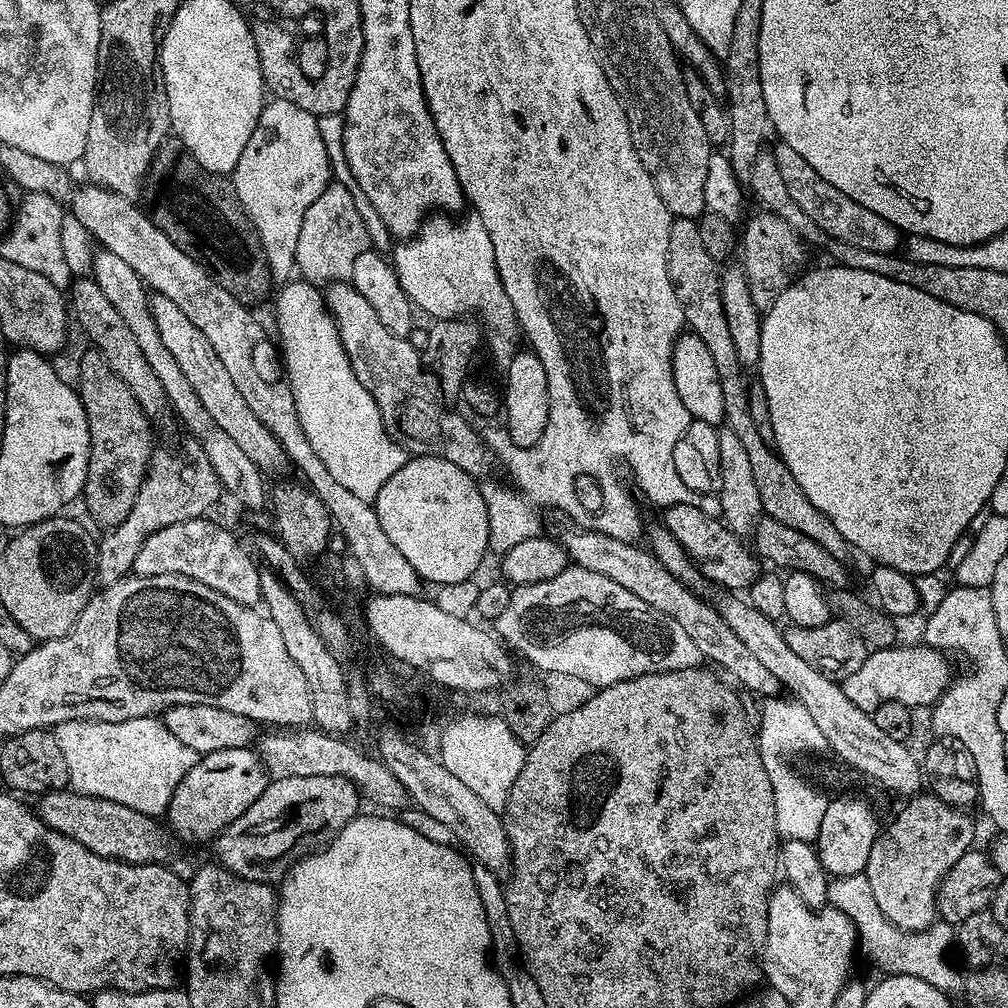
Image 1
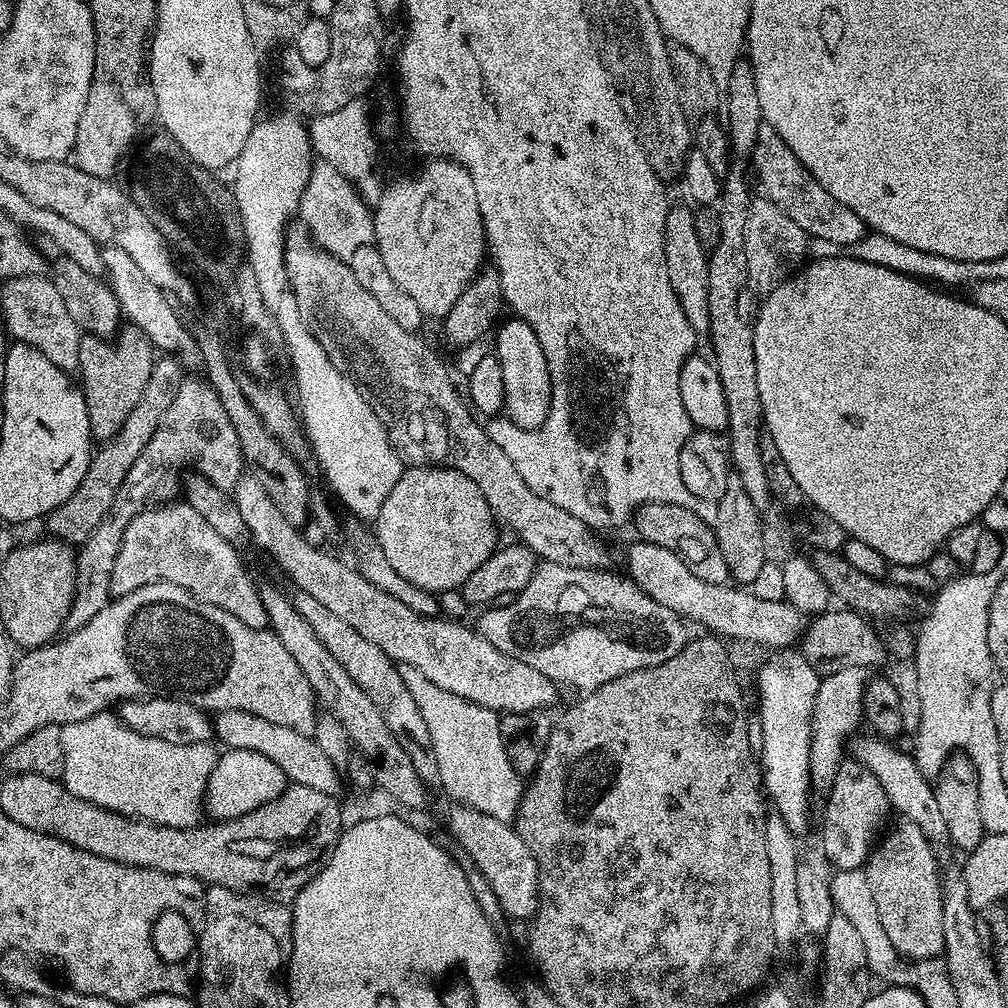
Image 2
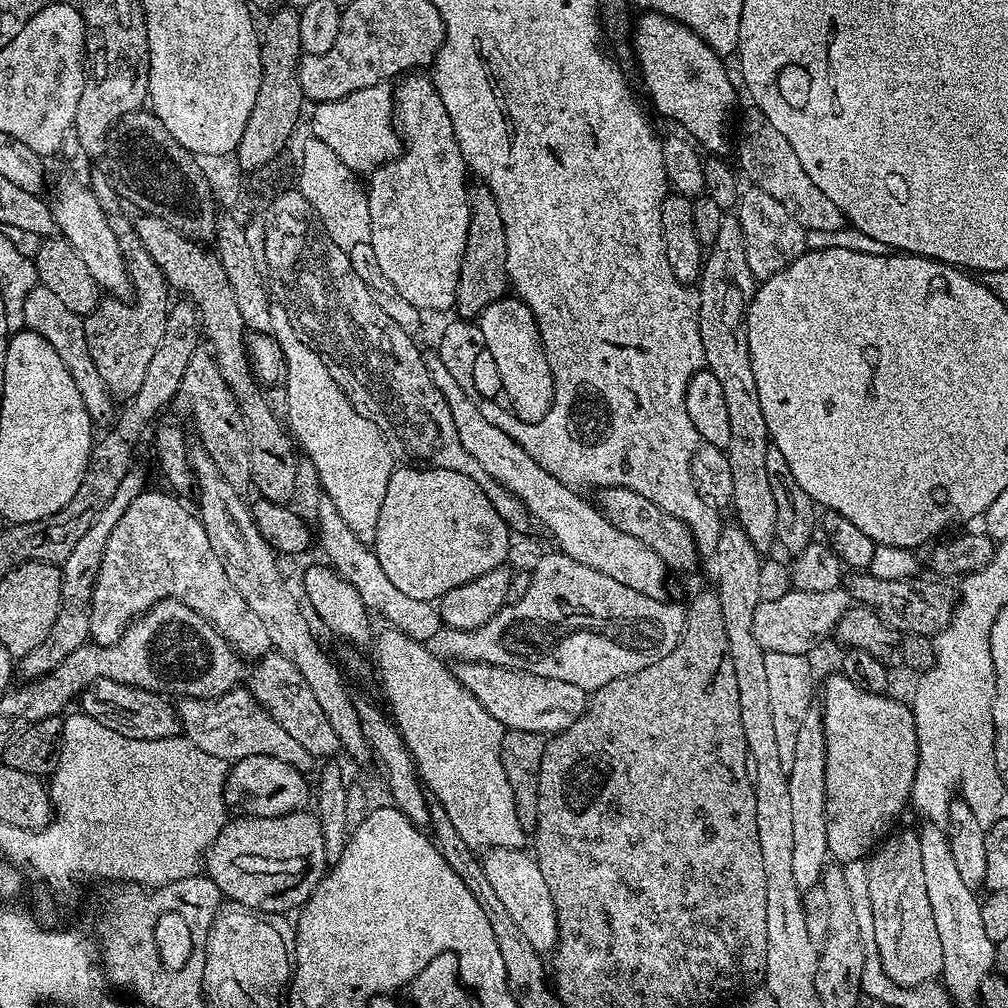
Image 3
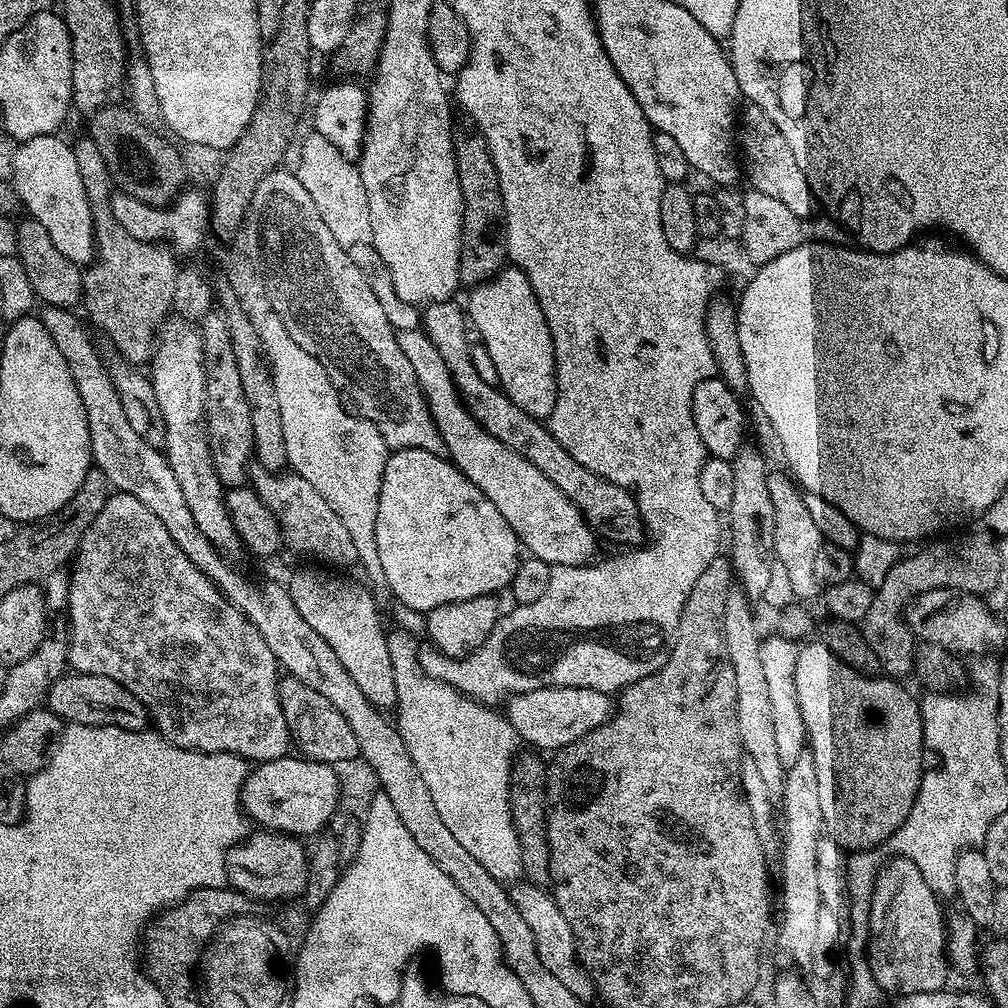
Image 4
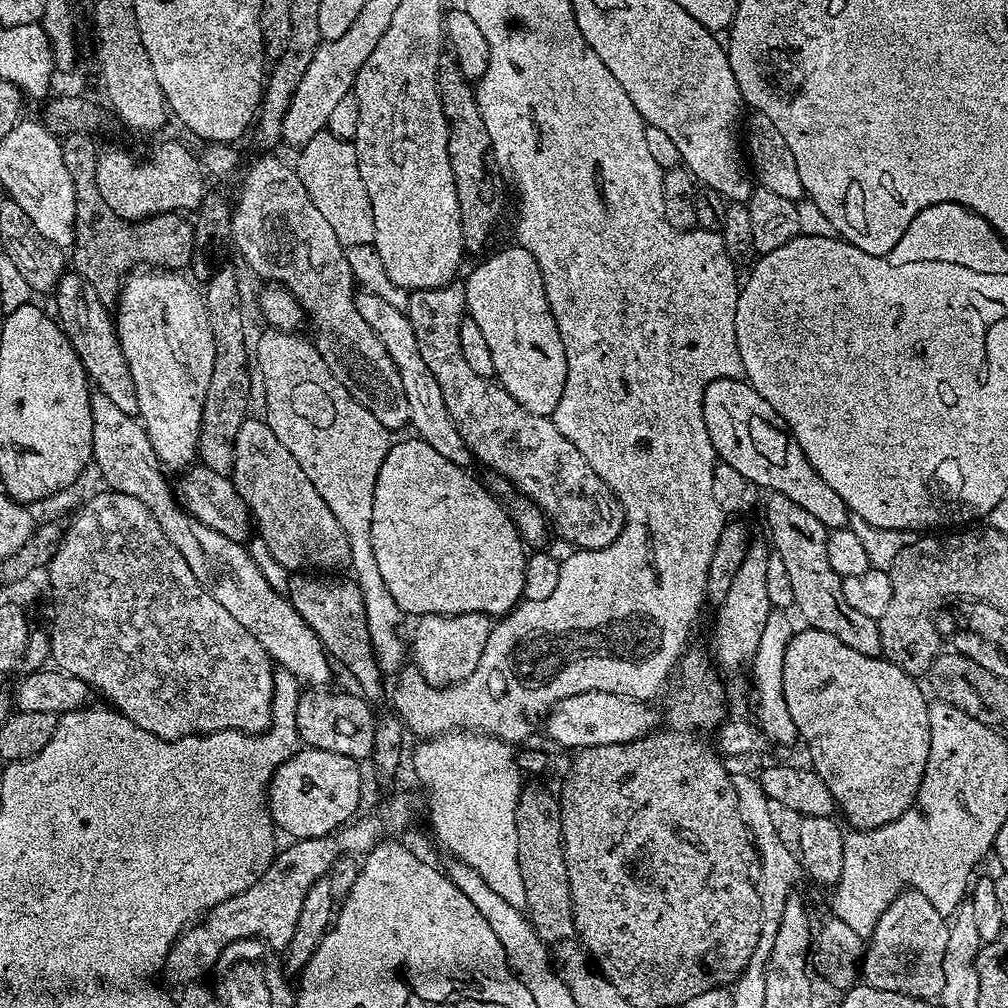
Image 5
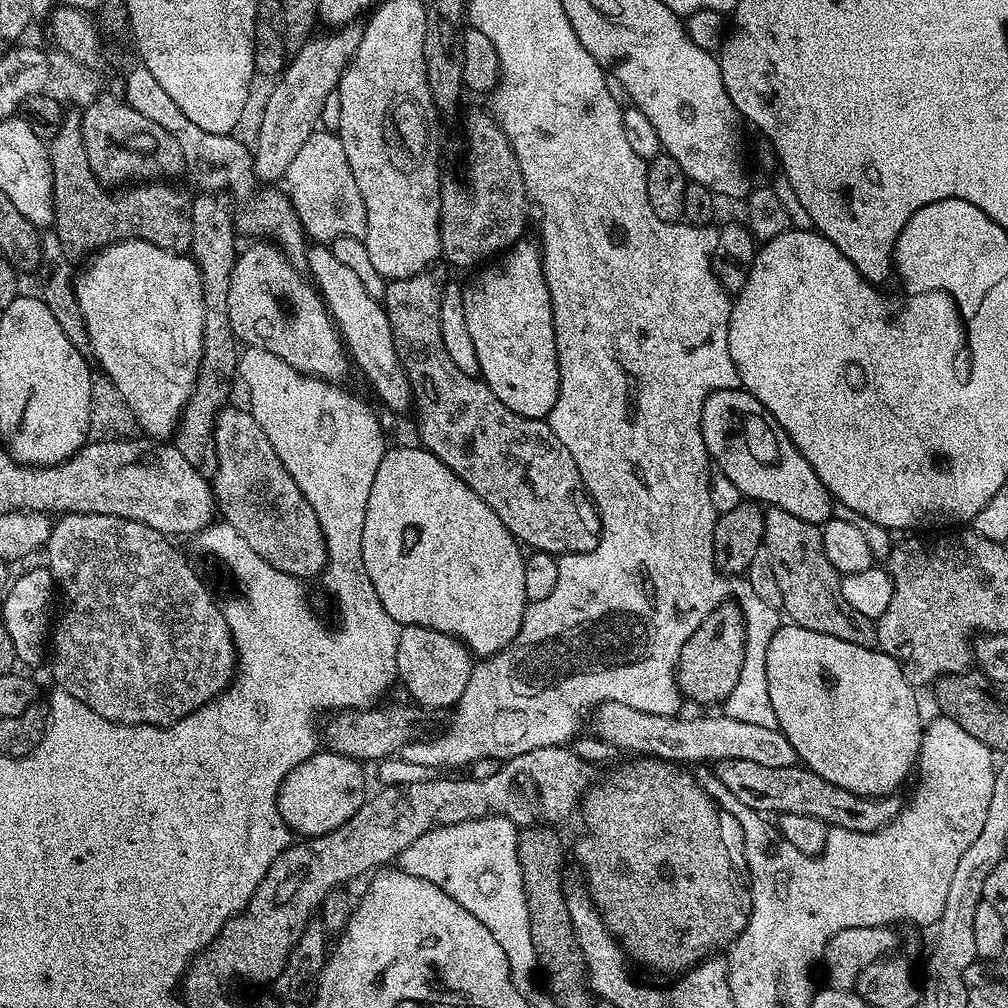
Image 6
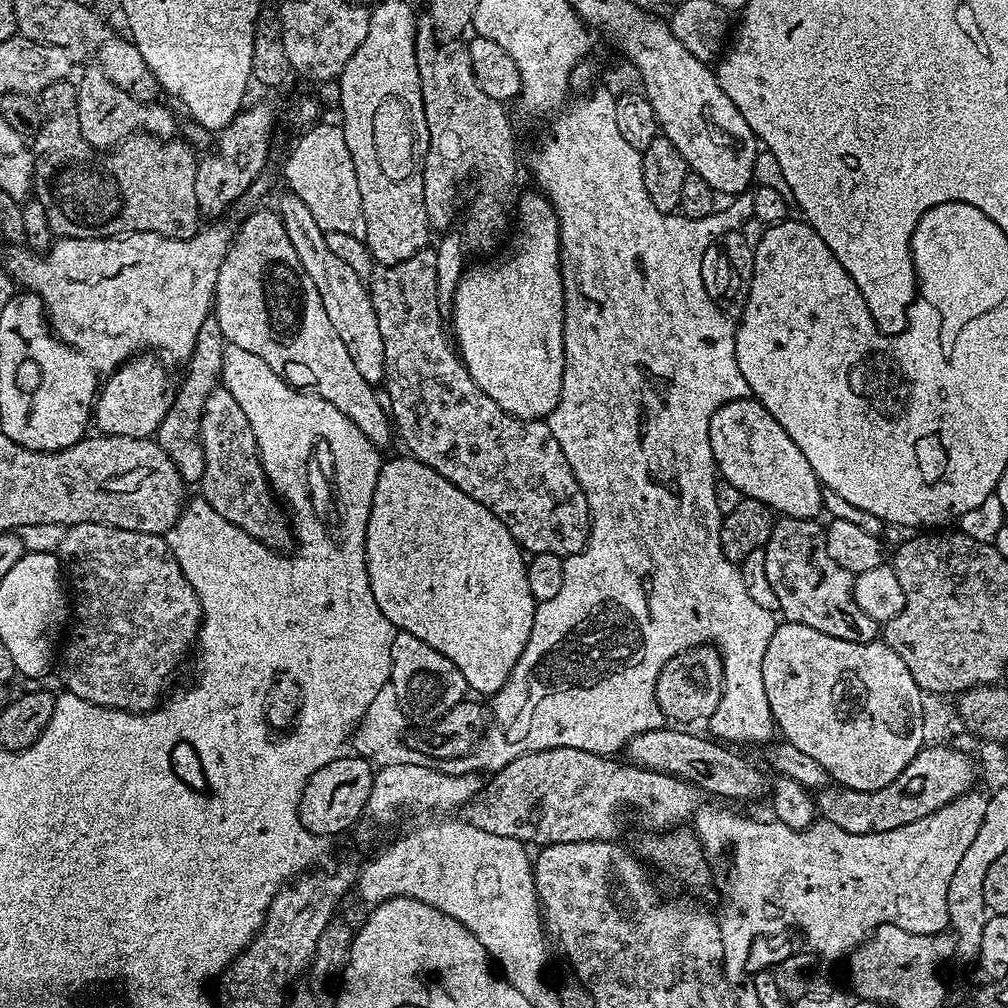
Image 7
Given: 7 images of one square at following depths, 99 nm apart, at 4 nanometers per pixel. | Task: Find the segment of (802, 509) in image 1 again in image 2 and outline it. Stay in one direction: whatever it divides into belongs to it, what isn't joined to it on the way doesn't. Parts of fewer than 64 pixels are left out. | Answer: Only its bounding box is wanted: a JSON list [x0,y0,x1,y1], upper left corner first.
[664,203,710,338]

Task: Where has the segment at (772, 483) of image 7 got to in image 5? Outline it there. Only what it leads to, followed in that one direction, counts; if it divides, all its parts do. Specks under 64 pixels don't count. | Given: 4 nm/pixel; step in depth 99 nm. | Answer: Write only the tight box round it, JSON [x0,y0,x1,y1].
[699,378,850,530]

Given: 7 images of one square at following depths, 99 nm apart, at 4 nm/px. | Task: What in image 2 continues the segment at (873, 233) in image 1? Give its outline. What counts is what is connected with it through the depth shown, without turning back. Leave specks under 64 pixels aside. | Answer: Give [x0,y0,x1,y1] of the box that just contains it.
[750,123,866,246]

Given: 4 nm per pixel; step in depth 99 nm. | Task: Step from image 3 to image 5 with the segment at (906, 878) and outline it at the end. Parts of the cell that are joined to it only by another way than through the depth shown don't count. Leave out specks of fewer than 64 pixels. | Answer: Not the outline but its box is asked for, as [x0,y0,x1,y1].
[862,890,949,1000]

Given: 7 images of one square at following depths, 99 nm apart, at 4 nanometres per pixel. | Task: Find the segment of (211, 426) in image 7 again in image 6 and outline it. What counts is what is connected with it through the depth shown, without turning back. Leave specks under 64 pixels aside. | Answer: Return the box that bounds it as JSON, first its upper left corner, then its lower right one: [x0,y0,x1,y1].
[210,406,328,578]

